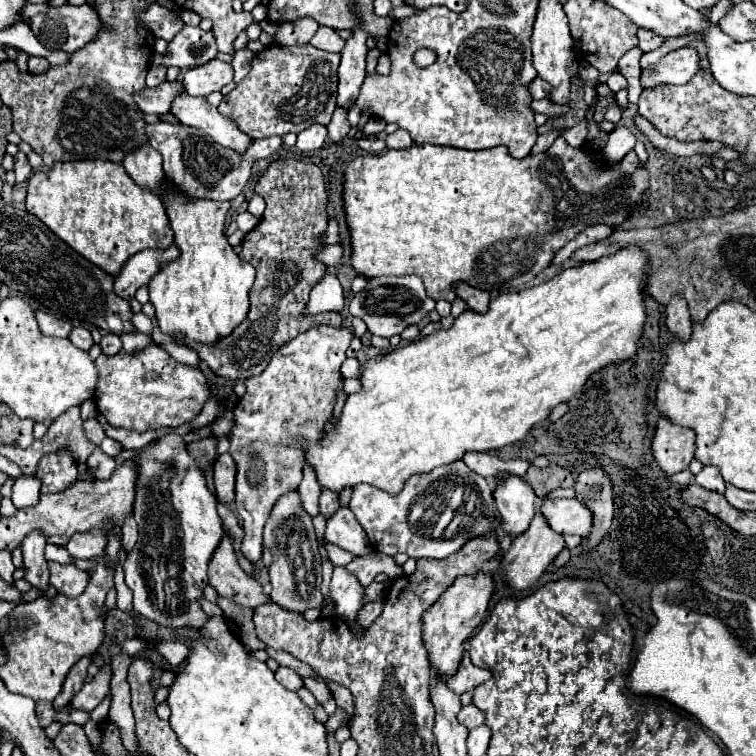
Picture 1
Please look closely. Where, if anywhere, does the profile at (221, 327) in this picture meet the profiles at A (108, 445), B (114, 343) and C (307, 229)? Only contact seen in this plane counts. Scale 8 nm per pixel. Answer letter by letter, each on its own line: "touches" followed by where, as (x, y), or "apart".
A: apart
B: apart
C: touches (247, 311)

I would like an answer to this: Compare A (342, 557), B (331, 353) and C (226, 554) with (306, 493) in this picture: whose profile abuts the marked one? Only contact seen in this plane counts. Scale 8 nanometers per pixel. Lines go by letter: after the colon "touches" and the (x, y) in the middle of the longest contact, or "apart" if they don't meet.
A: apart
B: touches (302, 476)
C: apart

